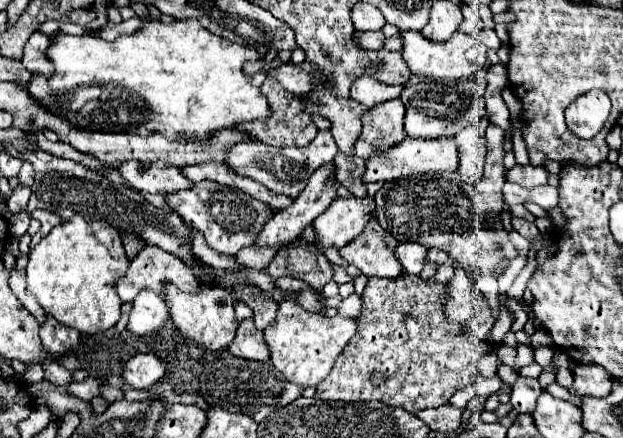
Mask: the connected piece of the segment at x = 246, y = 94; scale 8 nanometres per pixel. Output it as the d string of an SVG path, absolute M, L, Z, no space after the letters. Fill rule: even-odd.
M152 20L138 32L112 42L94 36L58 36L48 48L48 58L54 62L56 74L52 78L32 76L34 82L30 82L26 90L52 114L66 118L78 128L126 134L146 134L150 130L176 142L200 140L200 144L206 144L218 130L270 116L266 96L258 86L252 86L250 76L244 74L244 64L262 60L264 54L208 32L198 20L174 20L172 24ZM98 84L108 88L108 106L96 110L72 110L68 106L68 92L72 88Z

